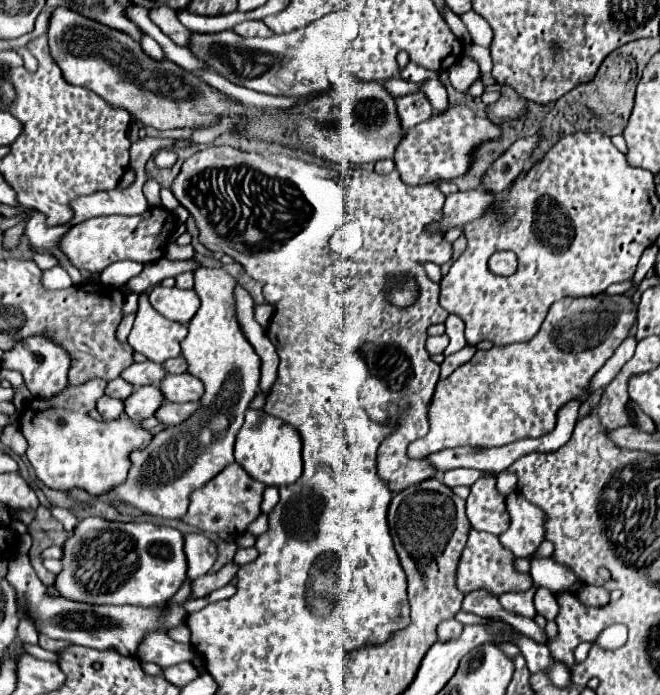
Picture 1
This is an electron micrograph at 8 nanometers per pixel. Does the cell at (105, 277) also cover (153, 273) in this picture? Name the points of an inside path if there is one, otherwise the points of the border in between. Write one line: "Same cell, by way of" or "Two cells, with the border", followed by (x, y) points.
Two cells, with the border (121, 288), (128, 280), (138, 276), (145, 265)

